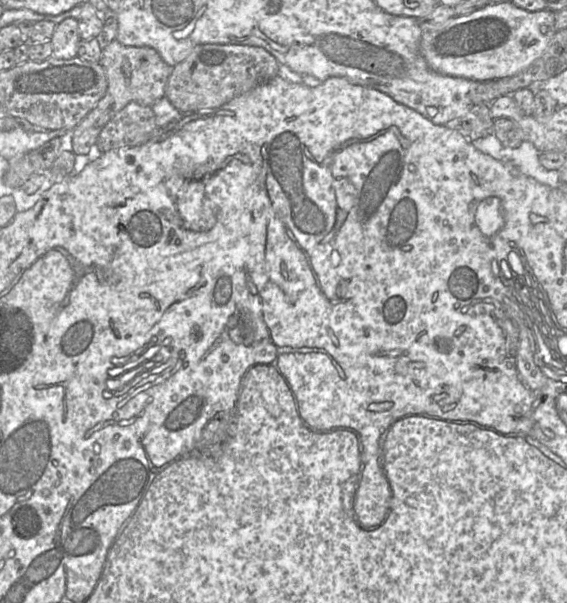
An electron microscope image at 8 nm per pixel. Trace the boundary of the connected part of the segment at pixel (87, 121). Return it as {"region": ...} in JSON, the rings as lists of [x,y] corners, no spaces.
{"region":[[[112,40],[103,47],[100,63],[107,77],[107,90],[103,98],[72,130],[71,150],[75,155],[96,151],[96,142],[101,130],[130,102],[152,106],[157,100],[165,97],[165,89],[172,67],[159,53],[148,46],[126,46]]]}

